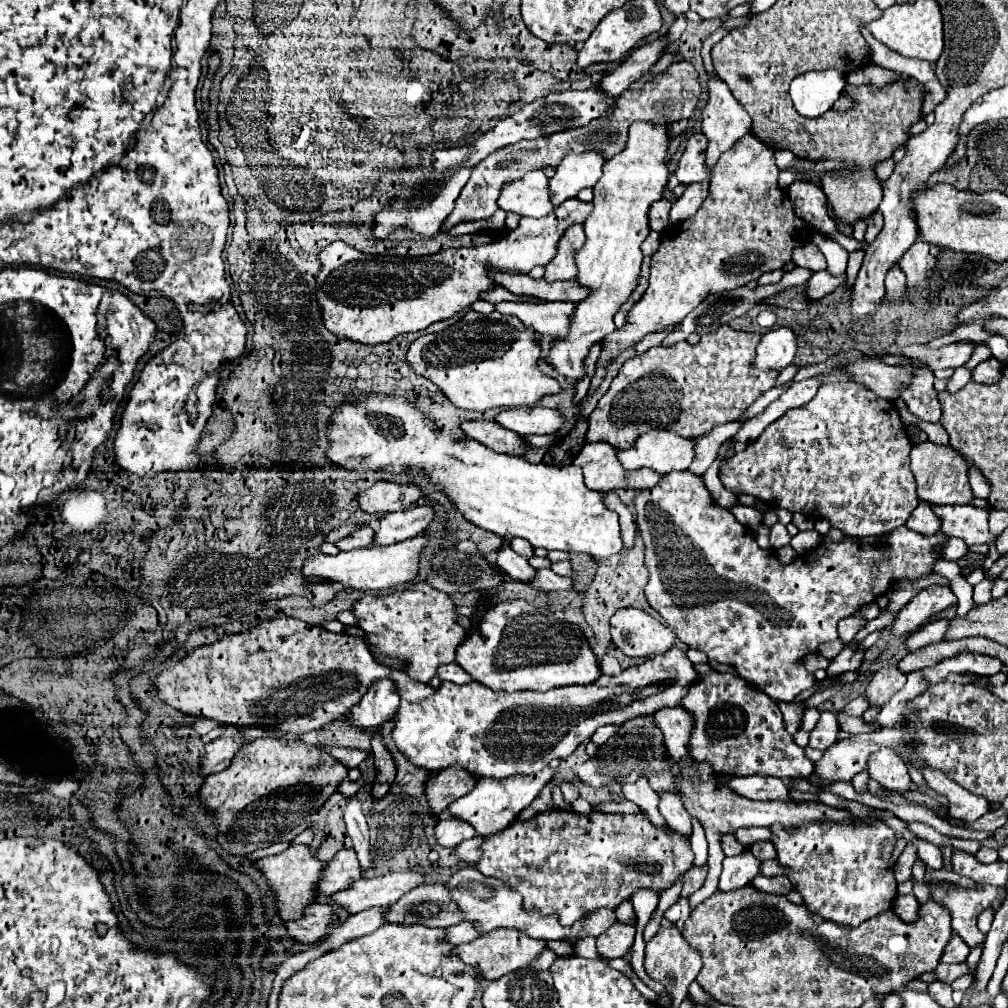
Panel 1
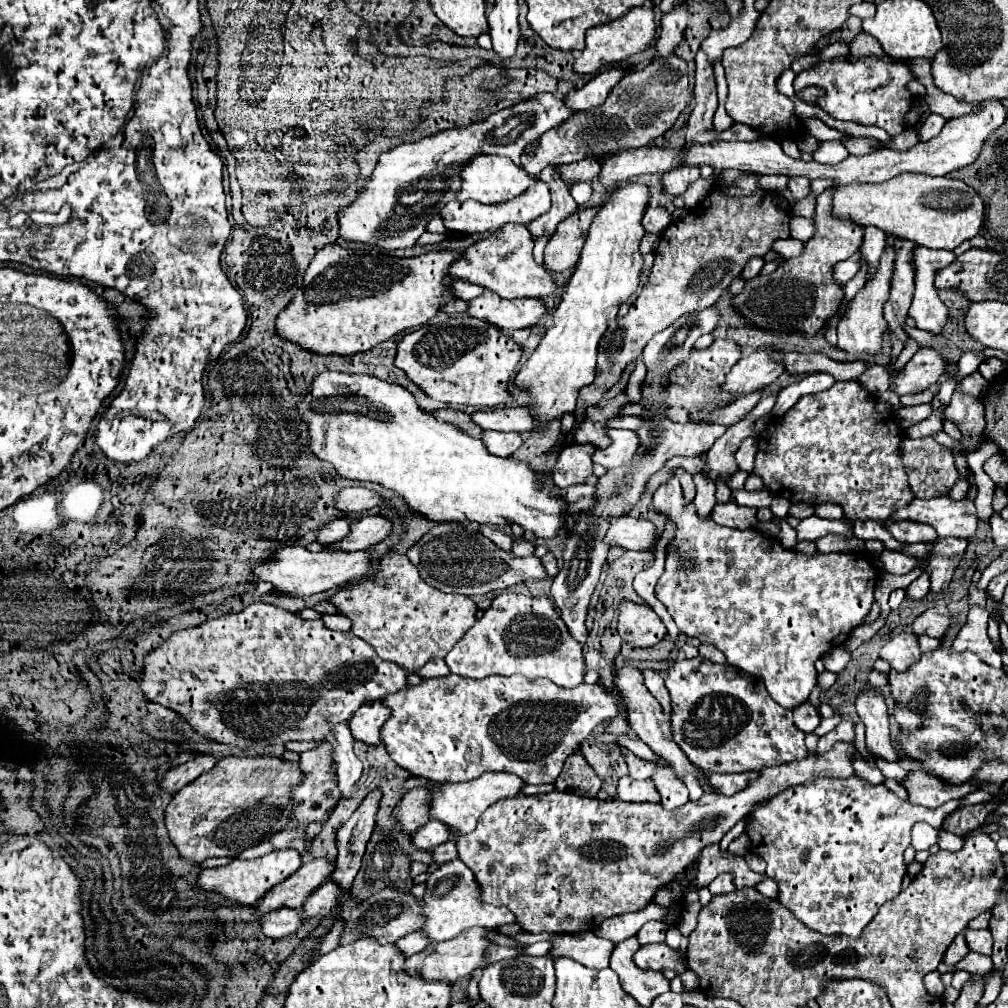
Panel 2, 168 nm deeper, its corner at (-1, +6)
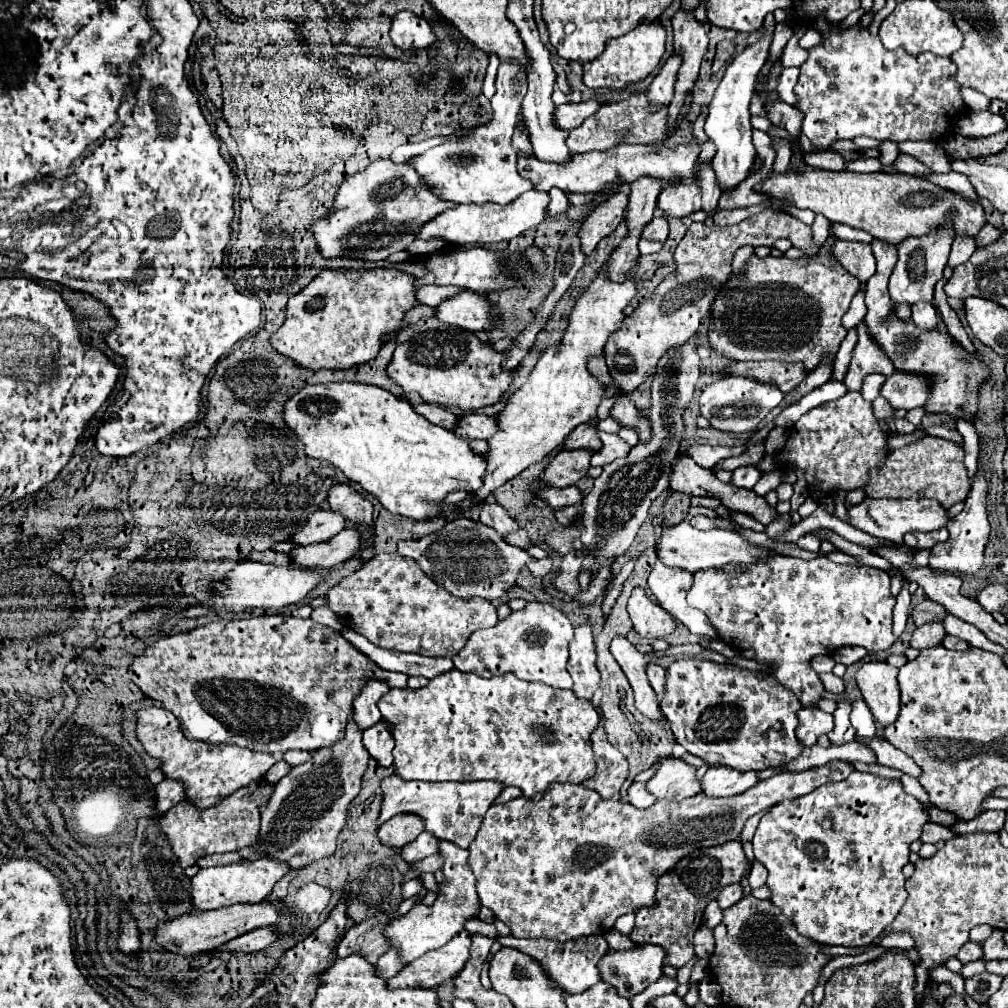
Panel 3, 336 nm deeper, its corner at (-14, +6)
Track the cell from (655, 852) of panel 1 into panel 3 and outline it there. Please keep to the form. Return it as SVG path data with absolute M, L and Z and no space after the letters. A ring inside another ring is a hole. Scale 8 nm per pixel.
M830 761L822 767L814 767L814 769L806 769L806 771L782 771L778 775L772 775L770 779L764 779L764 781L758 781L754 787L750 787L750 791L744 791L742 795L734 795L734 797L708 797L708 795L694 795L694 797L688 797L688 799L682 799L682 801L668 801L668 799L660 799L656 801L654 805L650 805L648 809L638 809L630 803L624 803L620 799L610 799L610 801L604 801L598 797L598 793L590 791L590 789L584 789L582 785L560 785L560 783L554 783L550 785L550 791L546 791L546 795L542 795L542 799L524 799L522 797L516 797L508 803L498 803L498 805L492 805L484 817L484 823L474 839L474 843L470 843L468 851L470 851L470 857L468 857L468 867L472 869L472 873L476 875L476 887L478 887L478 897L482 901L484 907L492 909L494 915L504 921L512 935L514 937L524 937L524 939L530 939L530 937L546 937L546 939L554 939L554 941L570 941L570 939L576 939L576 937L582 937L582 935L606 935L618 917L626 915L626 913L636 913L640 907L652 907L656 903L656 885L658 885L658 879L670 871L674 865L678 865L686 855L690 855L692 851L696 849L704 849L704 847L714 847L714 845L722 845L726 841L732 841L732 839L738 839L740 837L740 831L746 823L746 819L750 819L752 815L760 813L760 811L766 811L770 807L774 807L776 803L780 801L786 801L786 799L794 799L794 797L800 797L800 795L806 795L810 791L814 791L816 787L824 785L824 783L830 783L830 781L842 781L846 779L850 773L854 771L854 765L846 763L846 761Z

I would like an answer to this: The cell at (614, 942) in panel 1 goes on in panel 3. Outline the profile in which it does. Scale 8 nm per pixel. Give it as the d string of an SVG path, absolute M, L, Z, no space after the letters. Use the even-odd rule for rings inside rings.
M590 935L582 939L570 939L570 943L554 943L550 939L516 939L516 937L498 937L500 945L514 947L542 963L546 973L566 991L566 993L582 993L594 983L602 981L602 973L598 971L598 963L602 955L610 951L604 935Z

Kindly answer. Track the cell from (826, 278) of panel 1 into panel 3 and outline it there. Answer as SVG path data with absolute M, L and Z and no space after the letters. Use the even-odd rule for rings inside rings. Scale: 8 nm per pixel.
M840 241L834 243L832 253L838 257L842 267L852 273L856 279L866 283L874 271L876 271L876 261L872 255L872 247L866 243L854 243L854 241Z

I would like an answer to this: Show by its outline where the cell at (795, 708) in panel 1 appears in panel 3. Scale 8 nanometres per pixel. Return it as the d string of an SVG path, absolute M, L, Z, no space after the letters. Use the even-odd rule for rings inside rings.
M802 707L798 711L798 721L800 721L800 725L796 729L796 737L806 747L812 747L820 735L826 735L834 727L832 714L818 708Z

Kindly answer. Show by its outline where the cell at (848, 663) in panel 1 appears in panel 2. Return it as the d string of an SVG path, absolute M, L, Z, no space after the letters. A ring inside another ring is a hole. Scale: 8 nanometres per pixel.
M924 572L918 579L913 581L906 589L906 596L912 599L921 599L930 588L930 580L927 572Z

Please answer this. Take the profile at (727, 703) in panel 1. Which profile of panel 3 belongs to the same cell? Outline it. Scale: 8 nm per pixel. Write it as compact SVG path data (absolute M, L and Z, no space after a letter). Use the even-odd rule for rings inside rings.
M682 657L682 659L676 659L670 669L668 669L668 679L666 679L666 695L662 699L662 711L670 723L670 729L676 737L676 741L692 755L698 755L706 765L728 765L736 771L760 771L760 769L770 769L770 767L780 767L782 763L788 763L790 759L796 759L798 755L802 755L802 751L806 749L802 743L798 743L798 737L796 737L796 727L798 727L798 711L802 709L798 697L788 691L786 687L782 687L776 677L770 673L770 671L750 671L750 669L744 669L740 665L734 665L734 663L714 663L714 661L706 661L706 659L700 659L700 657Z

